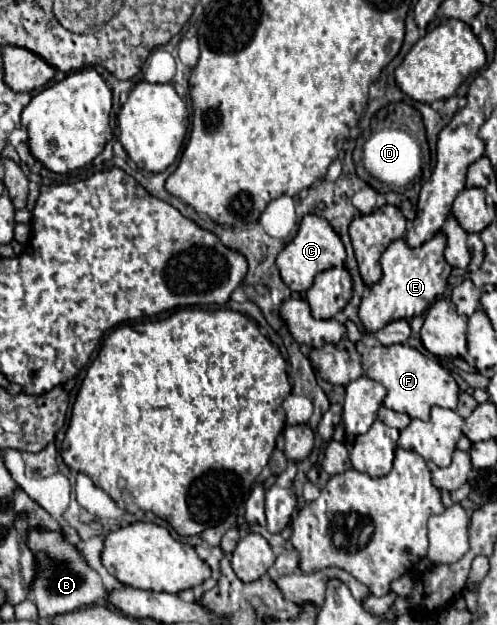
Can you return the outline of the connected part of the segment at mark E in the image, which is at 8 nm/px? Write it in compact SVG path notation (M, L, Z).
M441 232L419 248L409 248L403 238L387 246L387 250L381 256L383 278L369 288L369 296L363 296L359 304L359 320L363 322L365 332L375 334L389 322L401 318L411 320L413 316L425 314L425 310L435 302L435 298L443 294L447 288L451 266L445 262L443 250L445 250L445 236Z

